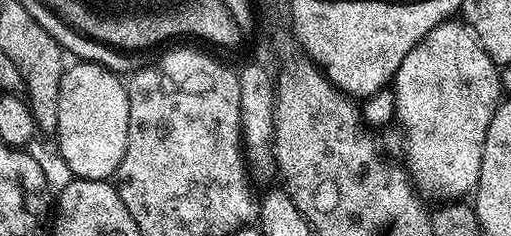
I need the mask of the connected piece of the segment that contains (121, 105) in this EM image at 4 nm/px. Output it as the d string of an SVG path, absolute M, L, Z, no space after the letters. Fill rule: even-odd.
M75 63L66 68L61 81L59 98L59 129L57 146L61 157L69 165L76 179L110 180L125 157L129 137L129 97L124 80L119 80L111 71L106 71L99 63Z

